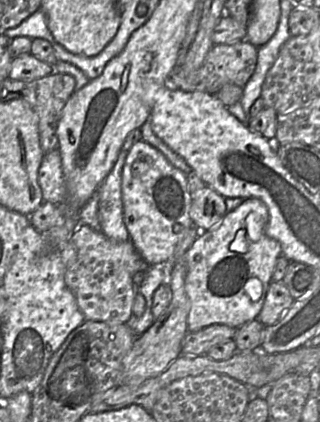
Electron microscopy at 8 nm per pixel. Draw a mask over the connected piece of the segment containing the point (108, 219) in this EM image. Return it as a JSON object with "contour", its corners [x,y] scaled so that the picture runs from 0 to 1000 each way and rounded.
{"contour":[[[381,355],[350,403],[309,445],[306,514],[313,547],[356,571],[403,569],[384,517],[381,400],[403,355]]]}

